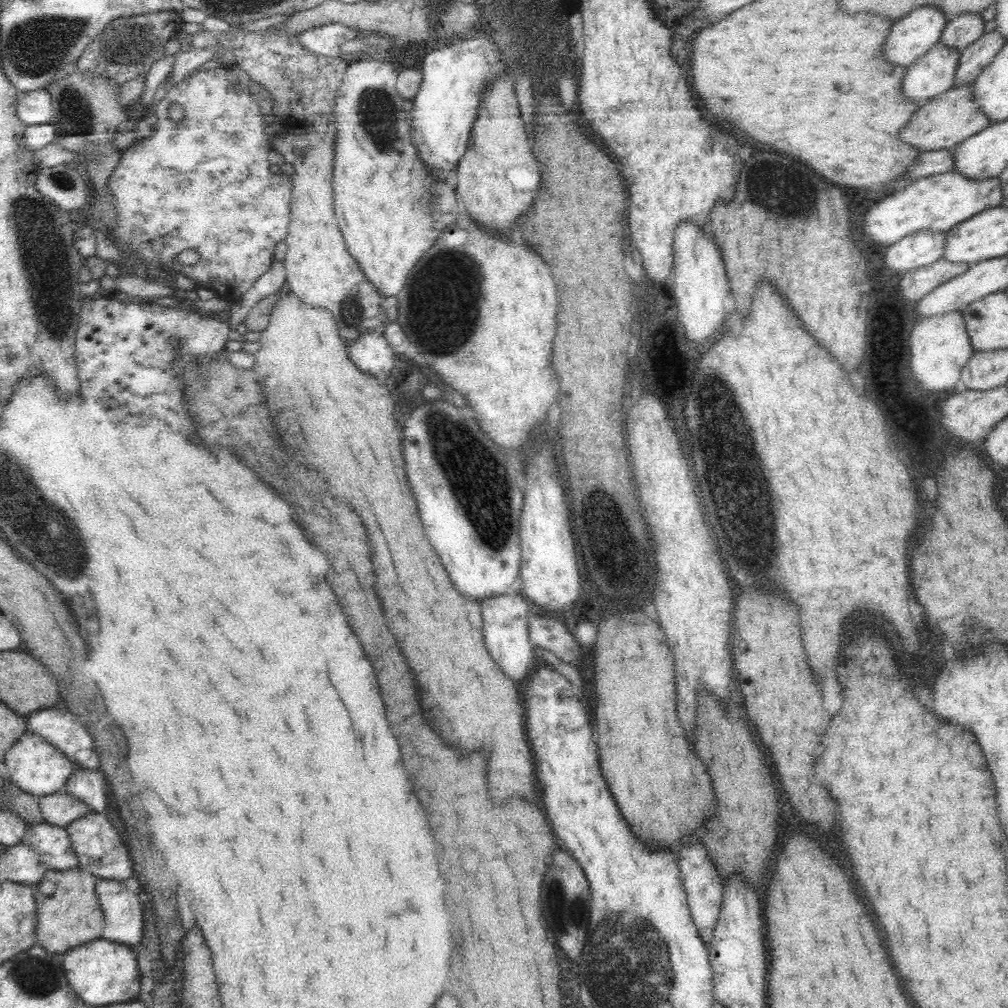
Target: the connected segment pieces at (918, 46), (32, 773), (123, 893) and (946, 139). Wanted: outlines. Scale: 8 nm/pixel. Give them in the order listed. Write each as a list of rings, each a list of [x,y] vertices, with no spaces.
[[[938,6],[914,8],[891,25],[884,55],[891,64],[907,68],[940,42],[948,21]]]
[[[29,731],[10,746],[5,752],[3,761],[7,768],[7,778],[10,778],[11,782],[23,792],[36,797],[63,791],[66,781],[76,769],[76,765],[70,762],[63,752],[40,735]]]
[[[98,879],[96,896],[104,915],[101,938],[138,947],[144,932],[142,895],[132,884],[121,880]]]
[[[974,82],[952,87],[930,99],[928,104],[924,104],[912,114],[906,128],[902,128],[902,140],[912,142],[910,145],[920,149],[920,152],[954,149],[973,134],[978,134],[983,128],[990,126],[990,119],[976,104],[975,92],[972,90]]]

